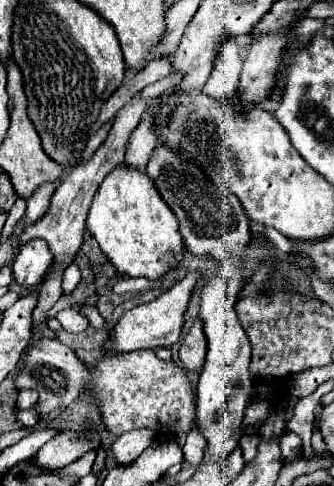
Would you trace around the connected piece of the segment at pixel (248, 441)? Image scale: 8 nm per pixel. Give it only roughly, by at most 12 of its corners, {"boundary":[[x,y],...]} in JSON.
{"boundary":[[257,434],[243,436],[239,440],[243,458],[255,456]]}

